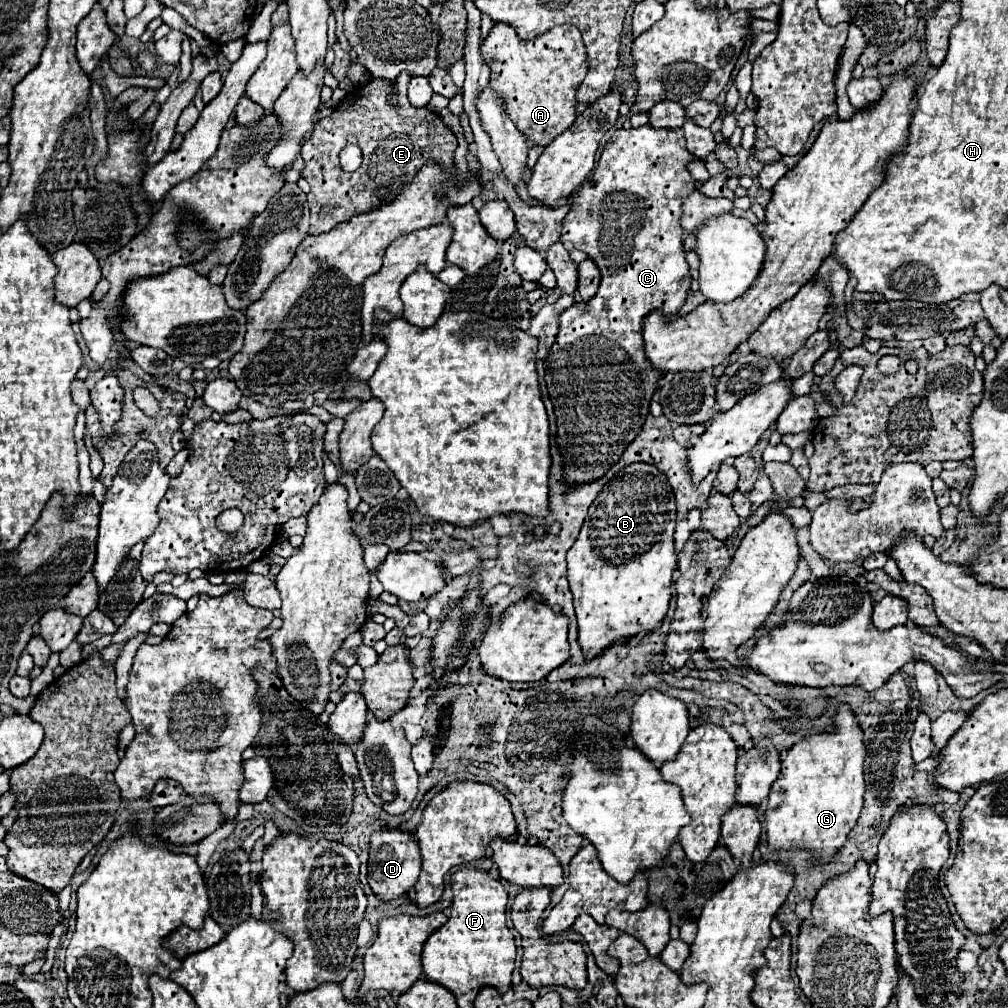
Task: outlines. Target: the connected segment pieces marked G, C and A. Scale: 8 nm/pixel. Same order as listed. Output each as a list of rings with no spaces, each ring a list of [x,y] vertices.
[[[840,703],[834,713],[834,727],[832,731],[808,735],[796,745],[792,745],[782,761],[782,769],[778,779],[770,787],[768,805],[766,805],[766,831],[768,831],[768,845],[770,849],[790,849],[792,845],[804,847],[814,851],[820,857],[832,857],[846,841],[846,835],[856,825],[862,805],[864,805],[864,759],[866,747],[862,741],[860,725],[852,715],[852,709],[846,703]]]
[[[650,123],[638,129],[616,129],[602,147],[596,169],[582,183],[582,189],[564,219],[562,245],[568,251],[580,249],[588,253],[602,271],[598,293],[590,301],[572,305],[560,315],[560,331],[546,357],[546,383],[550,399],[556,405],[554,411],[558,421],[556,441],[564,457],[566,483],[570,485],[600,479],[640,433],[648,415],[660,373],[642,373],[652,371],[652,365],[644,357],[642,319],[654,309],[662,309],[664,315],[678,313],[690,291],[692,277],[682,247],[684,229],[680,219],[684,201],[696,189],[696,181],[688,171],[688,163],[694,159],[696,157],[686,149],[682,129],[656,129]]]
[[[494,23],[492,31],[488,33],[486,39],[482,39],[480,43],[480,53],[482,59],[486,61],[486,65],[490,67],[490,87],[496,89],[496,93],[500,93],[500,97],[504,99],[504,105],[508,107],[508,115],[514,121],[514,125],[528,137],[530,145],[548,145],[554,137],[558,137],[562,131],[566,131],[574,119],[574,93],[576,87],[582,83],[588,63],[586,63],[586,49],[580,37],[580,31],[570,25],[556,25],[556,31],[546,31],[544,35],[538,35],[538,39],[518,39],[516,31],[506,25],[506,23]]]

